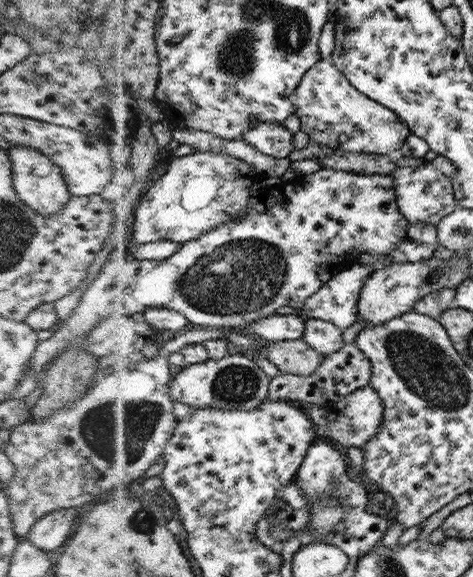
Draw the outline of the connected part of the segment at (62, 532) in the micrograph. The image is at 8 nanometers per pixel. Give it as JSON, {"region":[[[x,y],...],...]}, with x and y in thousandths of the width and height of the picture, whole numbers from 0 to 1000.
{"region":[[[161,880],[161,882],[129,882],[108,887],[97,894],[91,894],[91,898],[87,898],[87,903],[74,905],[74,908],[70,908],[70,913],[66,913],[66,920],[61,922],[61,925],[57,925],[53,932],[61,934],[61,938],[66,938],[66,941],[70,941],[74,948],[91,955],[99,955],[99,958],[108,957],[108,953],[116,953],[116,950],[125,950],[125,946],[129,946],[129,943],[133,943],[133,939],[137,939],[137,936],[142,936],[146,929],[154,929],[154,919],[159,919],[159,915],[150,915],[150,912],[154,912],[154,898],[159,898],[154,891],[159,891],[163,884],[167,884],[167,891],[171,891],[171,884]]]}

